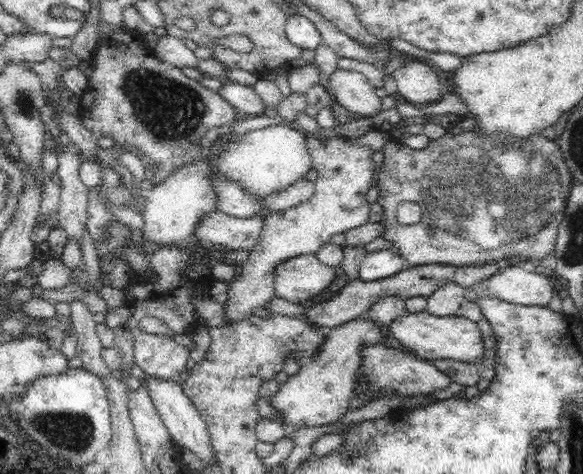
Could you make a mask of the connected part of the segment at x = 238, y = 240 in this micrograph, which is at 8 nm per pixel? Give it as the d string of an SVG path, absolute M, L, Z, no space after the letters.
M212 213L210 217L200 222L193 231L193 236L201 243L209 241L210 245L224 245L231 251L250 250L256 245L257 239L263 230L263 218L241 219L228 216L224 213Z

